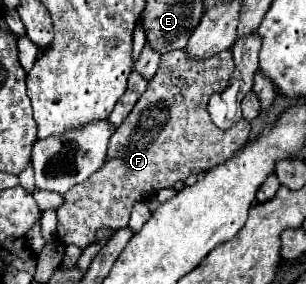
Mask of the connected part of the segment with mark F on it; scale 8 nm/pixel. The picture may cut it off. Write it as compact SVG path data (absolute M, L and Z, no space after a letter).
M186 49L182 51L168 51L160 57L160 67L156 75L150 79L148 89L142 93L130 115L124 123L114 131L108 143L108 155L102 169L98 169L86 183L72 187L64 195L64 205L56 211L58 215L58 241L64 245L78 245L86 247L94 243L94 233L102 227L110 227L118 231L120 227L128 225L132 205L142 201L164 187L172 187L176 181L184 181L190 173L202 173L212 165L226 161L234 155L250 135L250 121L244 117L234 123L230 129L218 129L208 115L208 99L212 93L222 93L222 87L230 81L234 73L234 57L230 49L224 49L208 59L192 59Z

